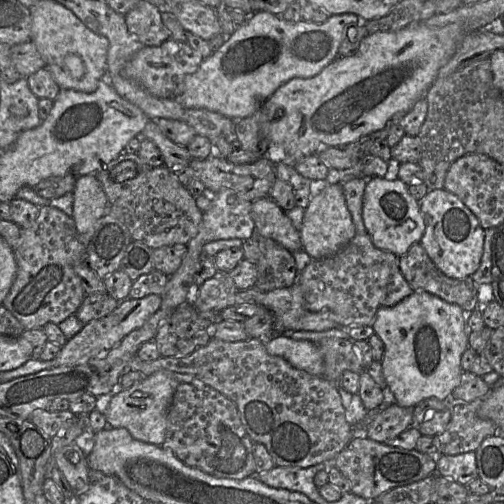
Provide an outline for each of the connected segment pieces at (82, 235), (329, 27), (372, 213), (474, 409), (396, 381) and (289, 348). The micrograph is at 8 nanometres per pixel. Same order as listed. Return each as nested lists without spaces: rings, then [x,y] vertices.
[[[84,175],[76,179],[72,191],[73,211],[79,241],[88,246],[98,221],[108,213],[109,202],[95,175]]]
[[[267,11],[250,13],[249,20],[239,26],[224,44],[205,58],[198,70],[186,77],[182,93],[176,99],[185,108],[207,109],[222,114],[233,121],[258,112],[262,104],[283,84],[293,78],[311,78],[338,56],[338,48],[350,27],[361,23],[355,14],[330,15],[320,24],[304,20],[288,22]]]
[[[391,173],[387,177],[366,178],[362,218],[373,245],[400,257],[415,243],[420,243],[425,232],[425,221],[420,202],[409,192],[408,185]]]
[[[482,398],[472,402],[454,402],[452,417],[444,432],[433,437],[438,455],[457,455],[476,451],[488,436],[502,434],[491,420],[478,416]]]
[[[414,291],[398,304],[377,311],[372,328],[384,344],[381,366],[388,399],[411,408],[428,398],[451,399],[463,373],[462,355],[469,347],[467,313],[426,291]]]
[[[275,334],[264,346],[268,354],[285,359],[299,370],[314,376],[323,374],[323,356],[316,343],[294,340],[289,334]]]

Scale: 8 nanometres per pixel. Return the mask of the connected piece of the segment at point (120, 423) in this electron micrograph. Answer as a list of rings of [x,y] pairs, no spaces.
[[[163,372],[145,376],[129,389],[111,398],[104,414],[106,422],[112,428],[125,428],[138,441],[161,446],[165,440],[168,411],[179,384],[176,379]]]

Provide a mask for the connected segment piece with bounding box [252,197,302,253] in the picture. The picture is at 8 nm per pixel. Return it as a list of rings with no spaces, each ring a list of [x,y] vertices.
[[[259,198],[252,203],[252,219],[256,235],[276,241],[291,253],[302,249],[299,231],[271,198]]]

